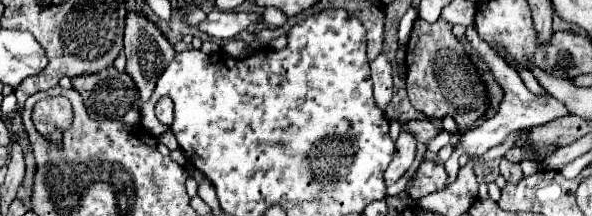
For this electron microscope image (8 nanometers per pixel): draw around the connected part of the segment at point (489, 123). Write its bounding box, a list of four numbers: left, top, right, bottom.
[445,25,569,185]

